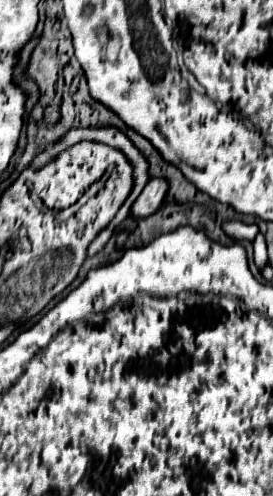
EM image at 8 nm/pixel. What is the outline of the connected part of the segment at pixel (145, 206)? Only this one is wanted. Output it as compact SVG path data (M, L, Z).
M150 179L150 183L144 187L142 195L136 199L134 207L132 207L132 215L134 217L148 217L152 213L156 213L162 203L164 203L164 197L168 193L168 181L166 179Z

